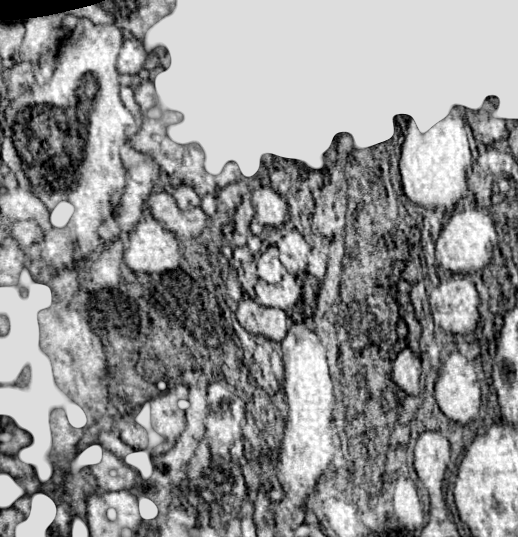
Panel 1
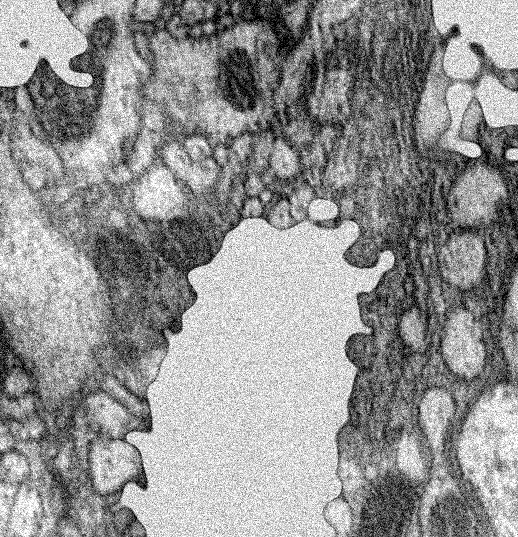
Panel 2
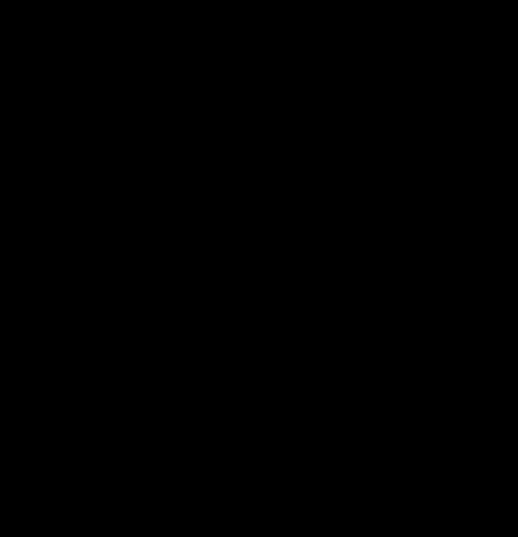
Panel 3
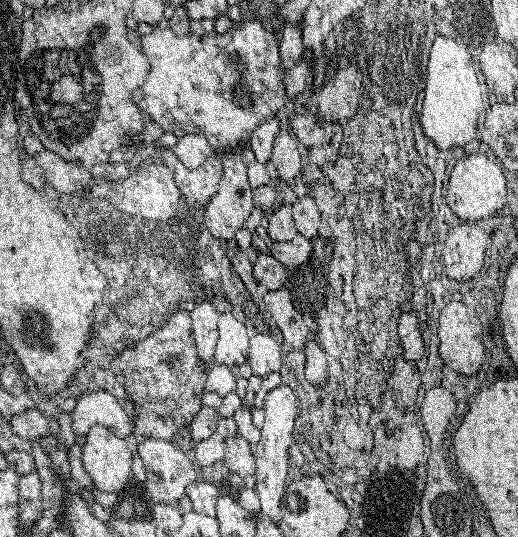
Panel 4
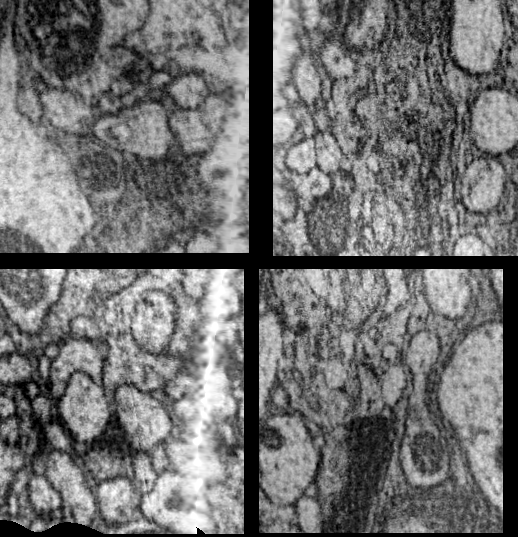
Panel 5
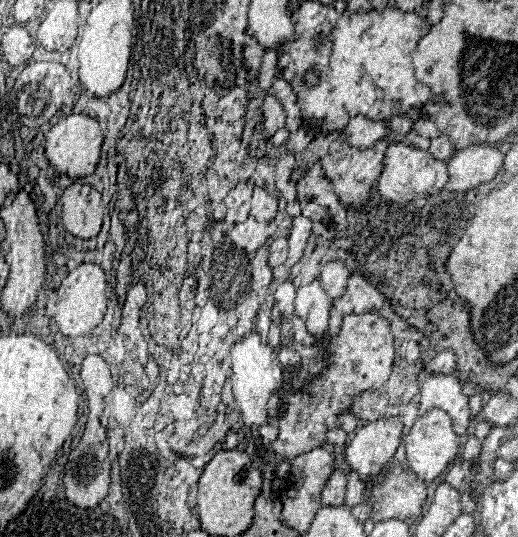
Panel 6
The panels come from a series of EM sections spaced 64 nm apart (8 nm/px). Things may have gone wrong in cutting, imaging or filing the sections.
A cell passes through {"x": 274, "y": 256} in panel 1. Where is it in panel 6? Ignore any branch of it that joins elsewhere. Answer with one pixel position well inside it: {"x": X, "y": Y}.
{"x": 264, "y": 206}

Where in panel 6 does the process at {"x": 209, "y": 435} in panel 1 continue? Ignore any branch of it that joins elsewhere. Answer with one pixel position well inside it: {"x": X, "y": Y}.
{"x": 310, "y": 304}

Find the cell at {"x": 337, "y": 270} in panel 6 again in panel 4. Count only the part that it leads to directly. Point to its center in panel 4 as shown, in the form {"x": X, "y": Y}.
{"x": 205, "y": 316}

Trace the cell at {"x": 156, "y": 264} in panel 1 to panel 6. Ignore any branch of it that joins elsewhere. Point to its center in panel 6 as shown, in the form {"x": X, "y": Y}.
{"x": 408, "y": 173}

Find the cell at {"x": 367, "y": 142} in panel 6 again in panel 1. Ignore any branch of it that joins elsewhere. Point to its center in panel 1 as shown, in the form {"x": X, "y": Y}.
{"x": 185, "y": 196}

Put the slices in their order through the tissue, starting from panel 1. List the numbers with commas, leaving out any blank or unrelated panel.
1, 2, 4, 5, 6

